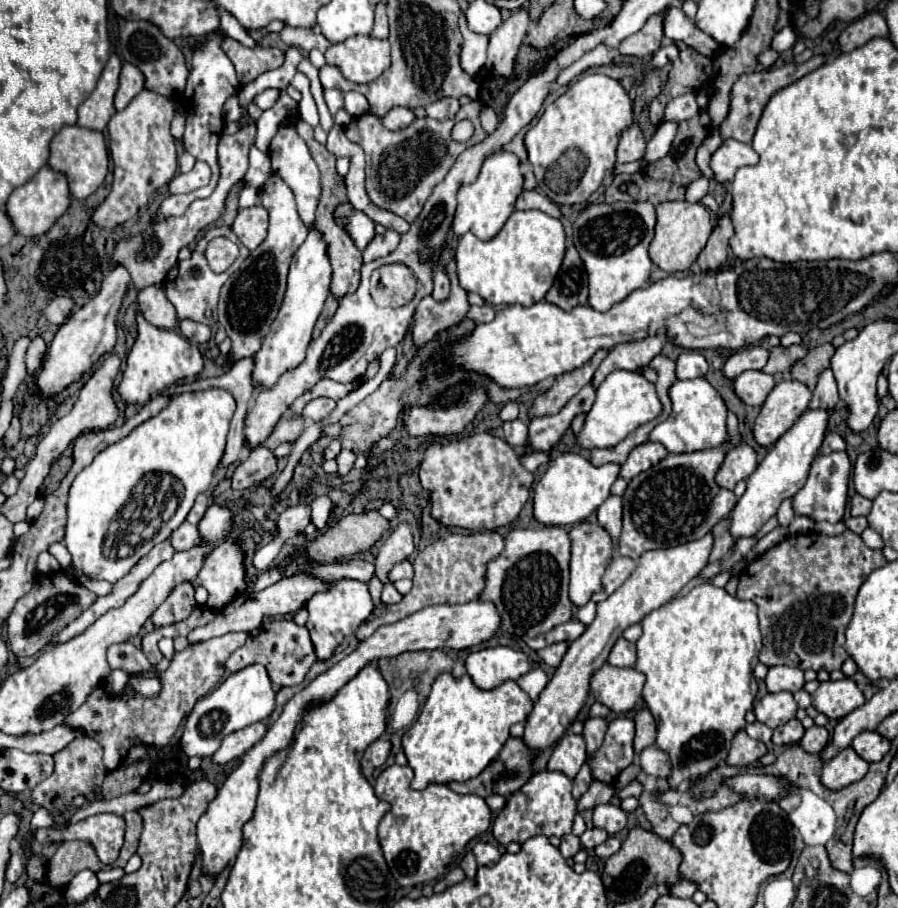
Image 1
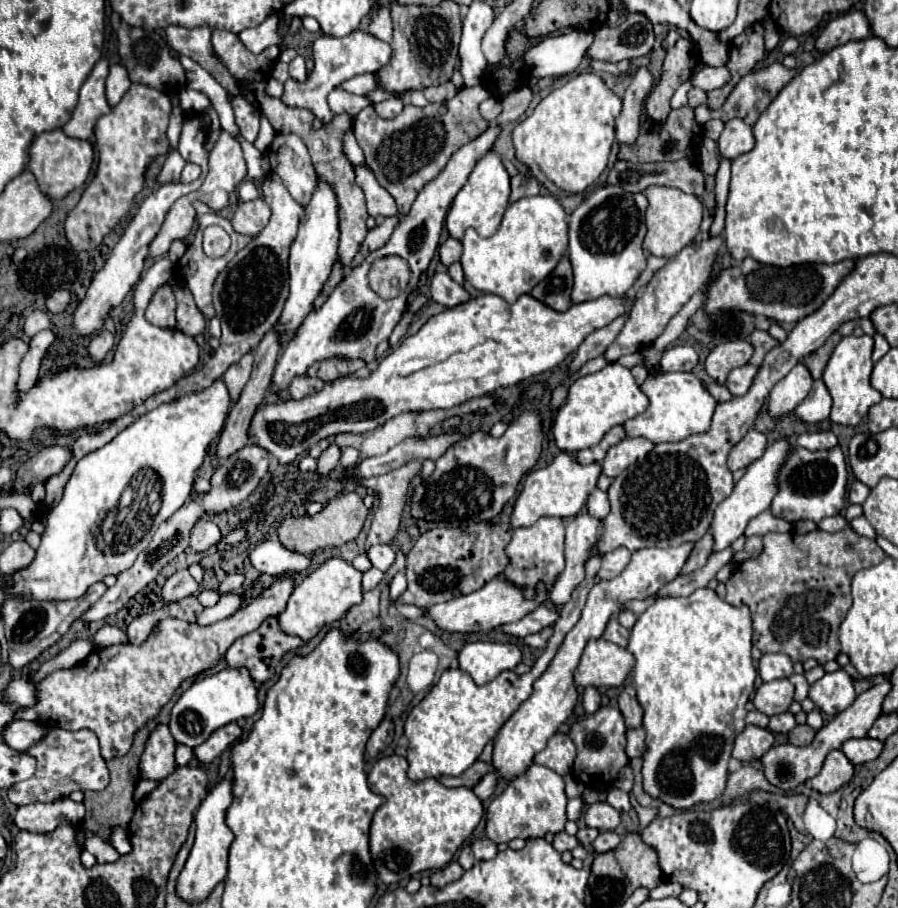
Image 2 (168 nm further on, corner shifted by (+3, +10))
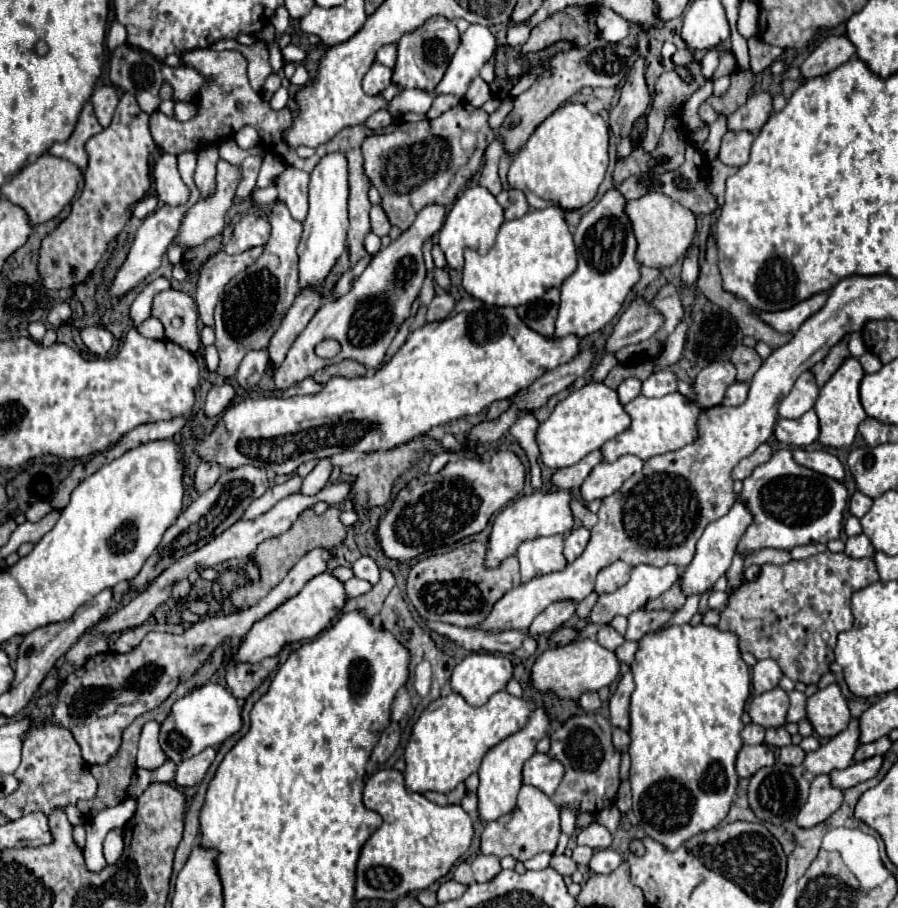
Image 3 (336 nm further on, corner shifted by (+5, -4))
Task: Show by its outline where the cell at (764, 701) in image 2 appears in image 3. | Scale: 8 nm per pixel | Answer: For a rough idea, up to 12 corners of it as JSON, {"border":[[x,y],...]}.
{"border":[[774,688],[748,708],[762,728],[784,726],[788,694]]}

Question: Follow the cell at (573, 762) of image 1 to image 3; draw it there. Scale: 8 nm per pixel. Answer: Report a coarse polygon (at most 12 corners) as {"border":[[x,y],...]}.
{"border":[[548,754],[526,760],[524,784],[552,796],[564,768]]}

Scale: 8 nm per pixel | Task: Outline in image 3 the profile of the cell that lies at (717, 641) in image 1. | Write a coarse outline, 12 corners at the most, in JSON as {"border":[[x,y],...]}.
{"border":[[668,626],[630,668],[634,818],[676,850],[718,826],[750,670]]}

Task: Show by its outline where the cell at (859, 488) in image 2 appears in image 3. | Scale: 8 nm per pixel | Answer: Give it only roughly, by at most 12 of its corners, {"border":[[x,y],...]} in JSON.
{"border":[[862,492],[850,498],[850,512],[862,518],[872,506],[872,498]]}

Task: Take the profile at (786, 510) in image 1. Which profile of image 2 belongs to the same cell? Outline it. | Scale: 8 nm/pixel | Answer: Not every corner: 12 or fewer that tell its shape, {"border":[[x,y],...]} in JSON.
{"border":[[766,510],[752,518],[744,536],[790,532],[792,524]]}

